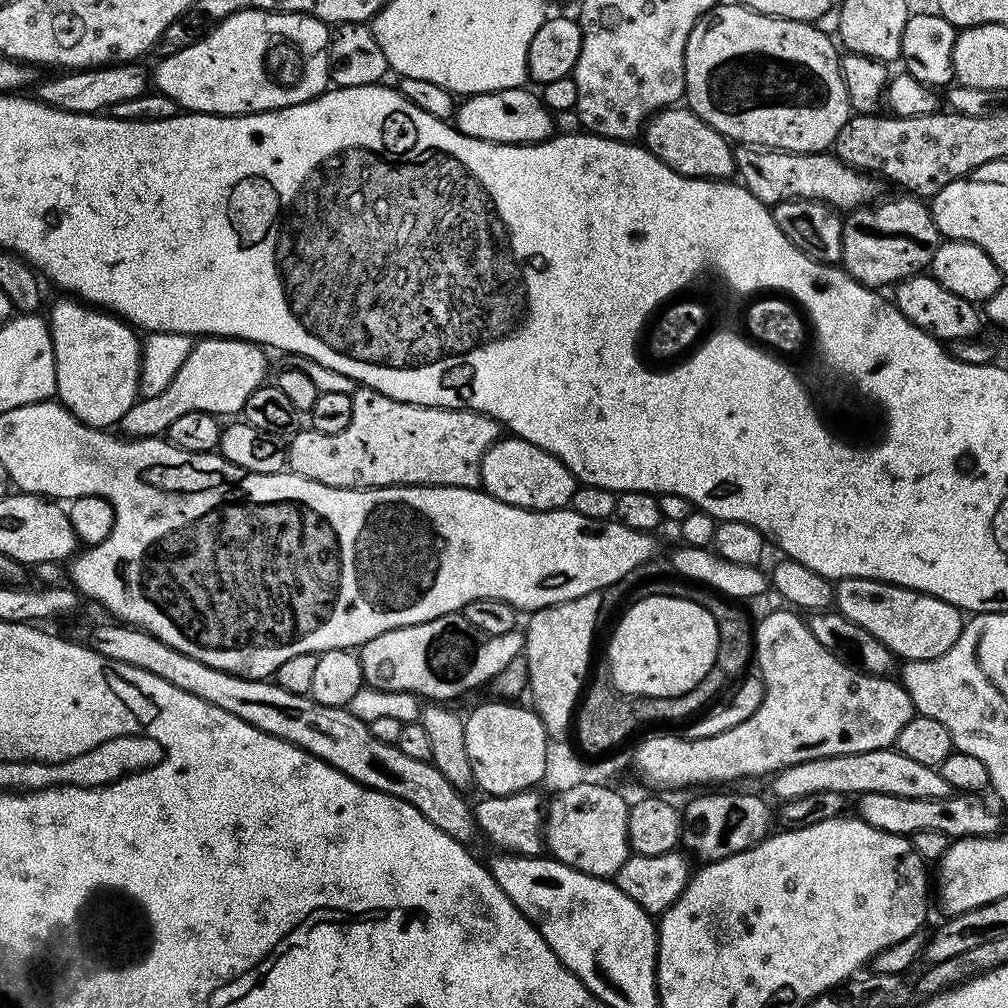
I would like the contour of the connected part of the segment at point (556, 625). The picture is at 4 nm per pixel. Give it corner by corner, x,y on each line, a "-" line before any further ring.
600,592
582,594
570,602
538,608
527,617
523,655
528,663
531,707
539,716
549,741
564,740
573,731
576,709
585,691
584,675
592,656
592,635
600,616

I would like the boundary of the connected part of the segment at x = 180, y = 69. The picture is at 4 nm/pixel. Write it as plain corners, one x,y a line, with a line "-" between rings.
247,8
219,21
209,36
172,52
154,68
154,88
181,109
211,116
251,116
253,112
273,112
304,104
329,87
329,25
303,12
262,12

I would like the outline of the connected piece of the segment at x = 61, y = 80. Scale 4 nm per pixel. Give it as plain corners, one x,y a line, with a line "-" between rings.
121,62
87,70
68,70
63,74
53,75
56,76
53,80
41,79
35,85
34,96
35,99
58,110
74,114
100,114
112,104
144,95
150,84
150,72
142,65
140,62

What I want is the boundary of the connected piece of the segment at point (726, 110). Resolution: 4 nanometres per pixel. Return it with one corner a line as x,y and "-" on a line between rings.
738,2
732,4
717,3
701,20
696,23
694,30
690,30
686,42
686,82
684,83
684,95
687,107
691,108
698,118
702,118
714,130
721,132
729,142
735,142
740,146
755,146
761,150
779,150
782,152
828,152
835,145
842,126
846,126
850,115
846,82
840,73
841,53
836,53
833,37
827,36
818,30
815,23
807,20
783,20
777,16
767,16
761,12
755,12
744,8

